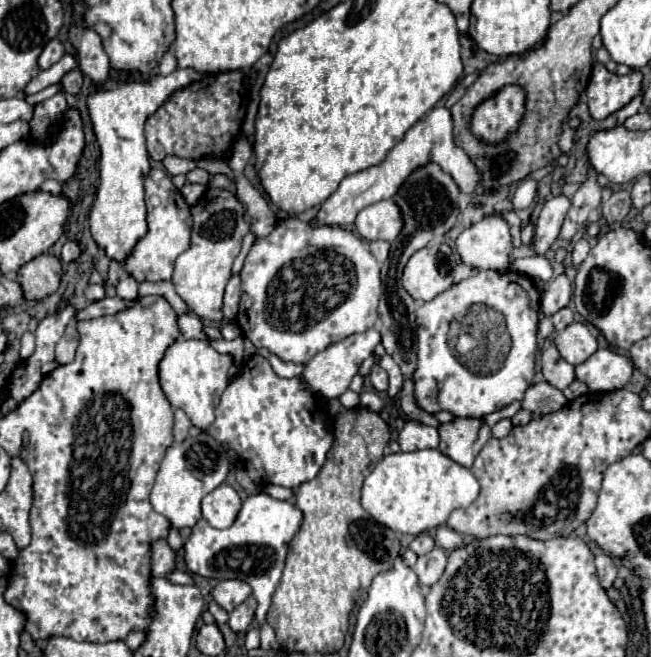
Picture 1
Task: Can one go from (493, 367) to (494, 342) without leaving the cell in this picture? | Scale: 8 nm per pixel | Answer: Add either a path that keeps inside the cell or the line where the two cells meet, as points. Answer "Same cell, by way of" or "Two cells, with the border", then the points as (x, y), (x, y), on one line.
Same cell, by way of (493, 355)

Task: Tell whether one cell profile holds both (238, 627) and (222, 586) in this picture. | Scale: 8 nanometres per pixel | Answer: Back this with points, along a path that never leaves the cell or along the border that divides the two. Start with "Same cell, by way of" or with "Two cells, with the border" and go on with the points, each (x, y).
Two cells, with the border (229, 614), (252, 594)

